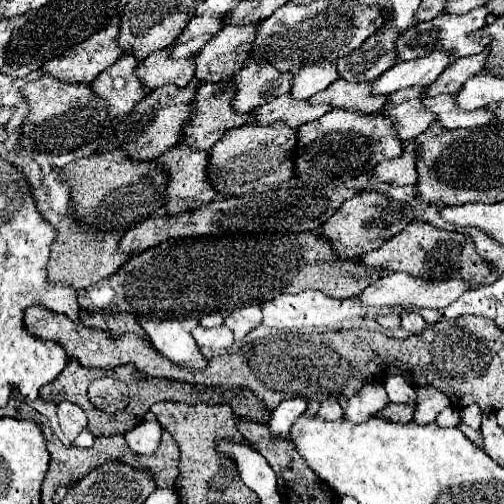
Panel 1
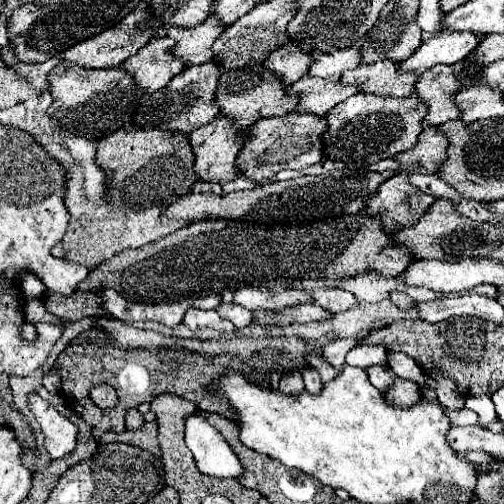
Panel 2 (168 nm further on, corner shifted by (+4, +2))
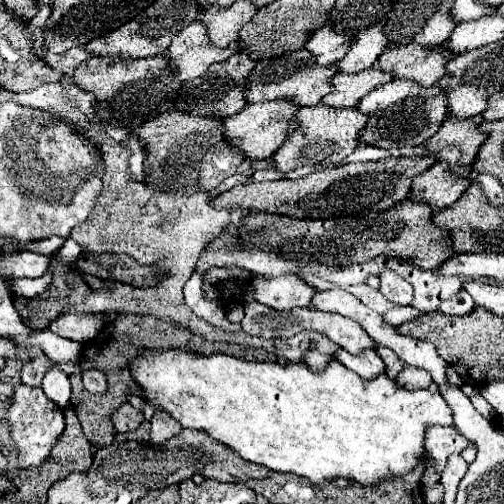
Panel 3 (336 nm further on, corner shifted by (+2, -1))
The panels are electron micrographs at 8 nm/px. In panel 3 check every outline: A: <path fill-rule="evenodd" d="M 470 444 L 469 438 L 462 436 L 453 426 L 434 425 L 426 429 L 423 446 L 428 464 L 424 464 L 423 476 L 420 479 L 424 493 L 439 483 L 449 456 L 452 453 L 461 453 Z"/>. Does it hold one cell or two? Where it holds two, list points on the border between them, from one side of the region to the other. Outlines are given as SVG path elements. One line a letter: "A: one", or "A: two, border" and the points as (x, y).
A: one

